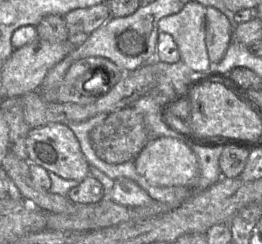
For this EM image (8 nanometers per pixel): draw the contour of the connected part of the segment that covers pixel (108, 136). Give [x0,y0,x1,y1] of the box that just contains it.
[90,107,153,164]

